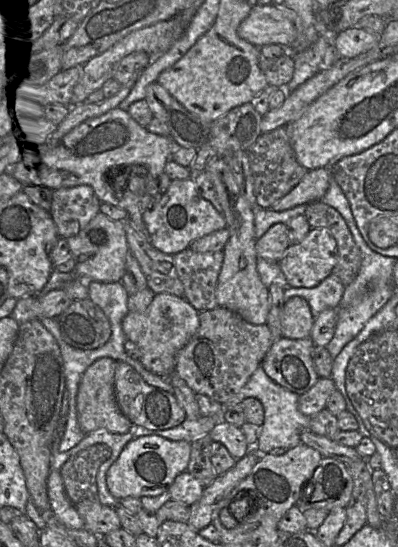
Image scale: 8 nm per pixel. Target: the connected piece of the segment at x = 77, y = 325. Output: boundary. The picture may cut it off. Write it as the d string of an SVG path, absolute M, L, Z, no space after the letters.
M89 298L72 301L56 319L63 340L74 348L97 349L111 338L109 319Z

